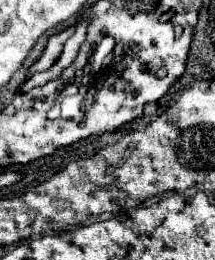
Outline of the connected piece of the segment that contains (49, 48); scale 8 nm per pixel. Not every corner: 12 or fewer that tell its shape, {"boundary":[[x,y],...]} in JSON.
{"boundary":[[69,30],[49,38],[31,74],[49,70],[61,56]]}

